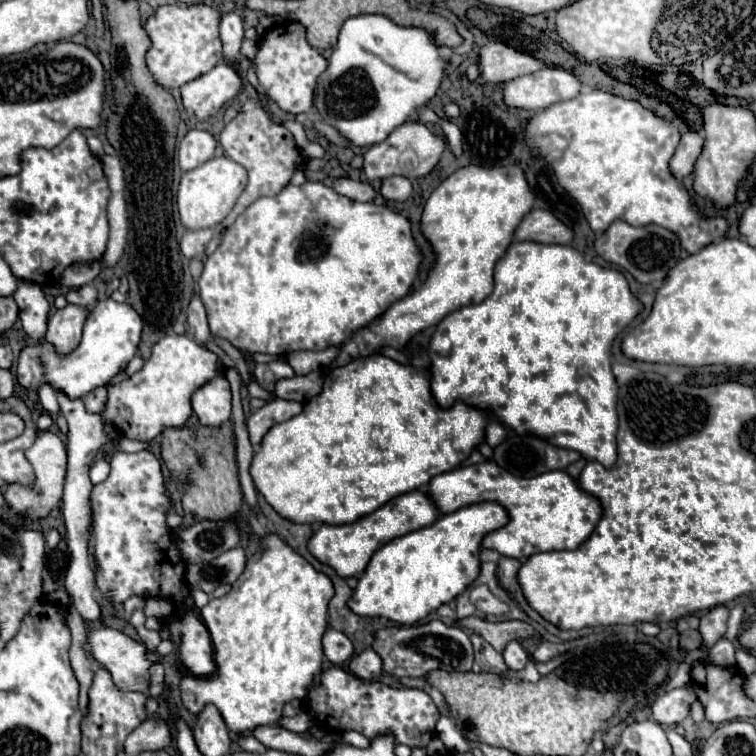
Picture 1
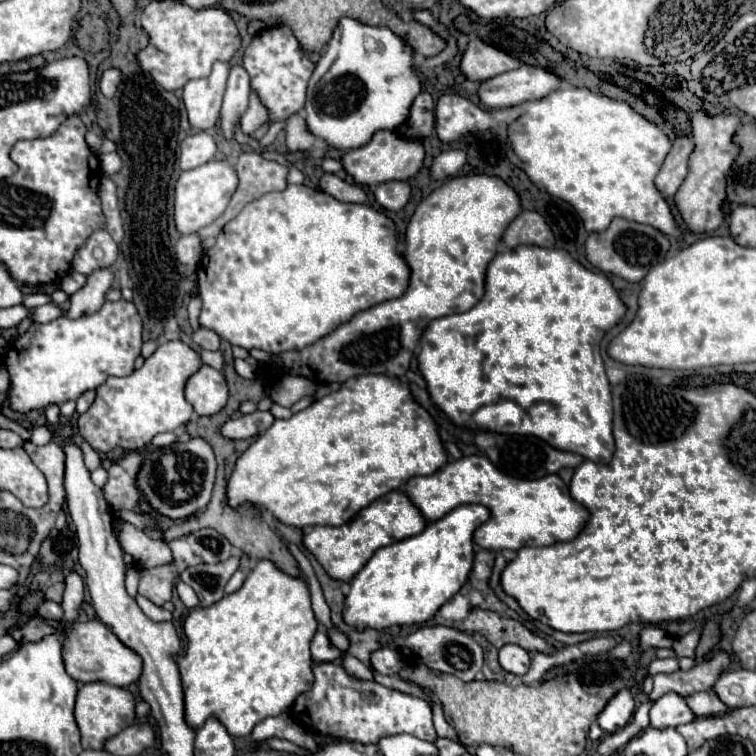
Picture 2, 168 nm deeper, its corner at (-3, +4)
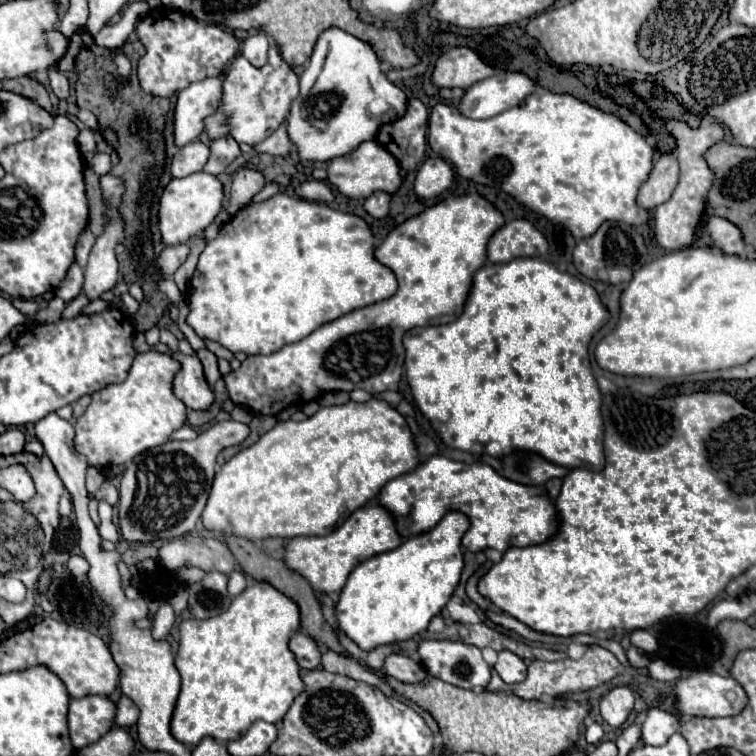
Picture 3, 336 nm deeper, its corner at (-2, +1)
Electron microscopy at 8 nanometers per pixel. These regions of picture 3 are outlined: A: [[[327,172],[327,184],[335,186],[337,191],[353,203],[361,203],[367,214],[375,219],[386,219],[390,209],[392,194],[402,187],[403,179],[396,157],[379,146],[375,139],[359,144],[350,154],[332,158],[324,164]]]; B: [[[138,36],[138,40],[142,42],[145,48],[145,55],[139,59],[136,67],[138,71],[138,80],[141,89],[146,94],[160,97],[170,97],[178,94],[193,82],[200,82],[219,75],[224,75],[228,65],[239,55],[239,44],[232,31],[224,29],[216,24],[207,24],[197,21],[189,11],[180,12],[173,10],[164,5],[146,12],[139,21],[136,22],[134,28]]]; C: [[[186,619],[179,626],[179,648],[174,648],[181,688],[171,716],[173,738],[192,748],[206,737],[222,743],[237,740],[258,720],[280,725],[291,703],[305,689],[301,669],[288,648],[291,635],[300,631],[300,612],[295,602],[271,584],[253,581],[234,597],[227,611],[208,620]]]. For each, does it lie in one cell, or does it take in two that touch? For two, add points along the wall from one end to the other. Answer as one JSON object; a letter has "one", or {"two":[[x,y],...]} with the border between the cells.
{"A":{"two":[[391,195],[385,191],[375,191],[360,202]]},"B":"one","C":"one"}

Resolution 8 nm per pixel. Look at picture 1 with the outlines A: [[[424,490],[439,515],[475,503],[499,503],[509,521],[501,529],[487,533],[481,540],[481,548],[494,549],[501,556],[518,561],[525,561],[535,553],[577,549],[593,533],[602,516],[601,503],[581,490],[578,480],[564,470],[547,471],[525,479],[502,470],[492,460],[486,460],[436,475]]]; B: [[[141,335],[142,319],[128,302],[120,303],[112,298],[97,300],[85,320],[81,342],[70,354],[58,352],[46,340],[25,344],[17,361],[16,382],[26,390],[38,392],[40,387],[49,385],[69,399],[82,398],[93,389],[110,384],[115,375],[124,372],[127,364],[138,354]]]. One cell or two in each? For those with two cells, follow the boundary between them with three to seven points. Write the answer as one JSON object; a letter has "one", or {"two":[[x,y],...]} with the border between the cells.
{"A":"one","B":"one"}

